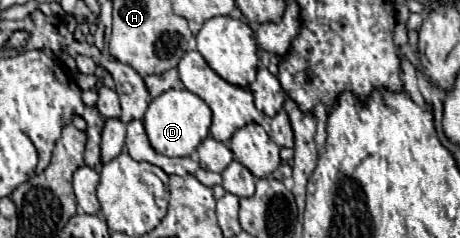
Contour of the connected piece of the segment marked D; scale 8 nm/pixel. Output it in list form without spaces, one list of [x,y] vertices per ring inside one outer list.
[[[173,88],[153,98],[145,116],[145,132],[151,146],[163,156],[191,156],[193,150],[209,136],[211,108],[193,92],[185,88]]]

